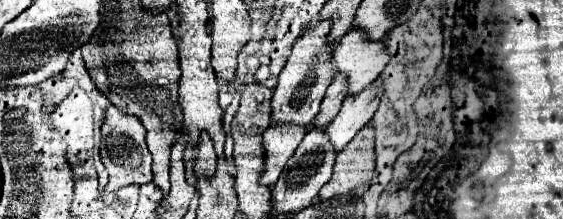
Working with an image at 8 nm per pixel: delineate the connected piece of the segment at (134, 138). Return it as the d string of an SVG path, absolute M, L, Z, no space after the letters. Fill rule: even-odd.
M109 105L105 113L105 125L101 127L103 139L101 139L101 161L109 171L109 191L117 191L125 185L145 185L153 181L151 175L151 153L145 145L145 127L141 121L133 115L121 113L117 107Z

